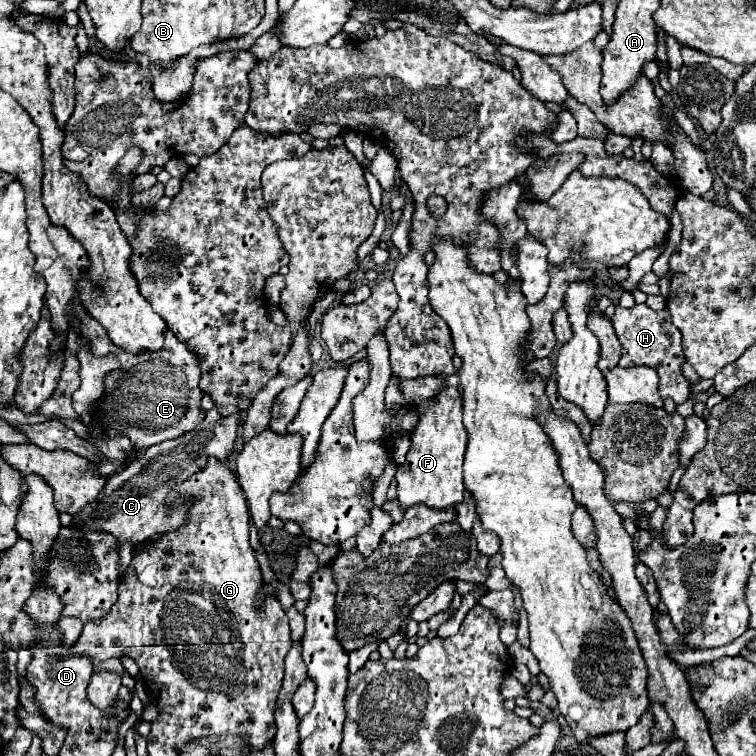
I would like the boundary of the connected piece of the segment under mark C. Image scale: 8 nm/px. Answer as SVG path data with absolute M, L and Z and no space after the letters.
M213 408L205 414L203 422L195 426L195 430L139 452L137 460L133 460L127 468L107 480L103 492L99 492L99 496L91 504L87 504L87 508L73 514L71 526L85 532L109 532L115 536L115 540L119 540L119 544L131 542L133 546L153 538L155 534L165 534L179 528L179 524L183 524L185 520L187 504L179 504L171 514L167 514L163 502L169 488L187 480L191 472L199 472L207 464L209 456L227 460L237 440L239 418L239 414L223 418L217 408Z

